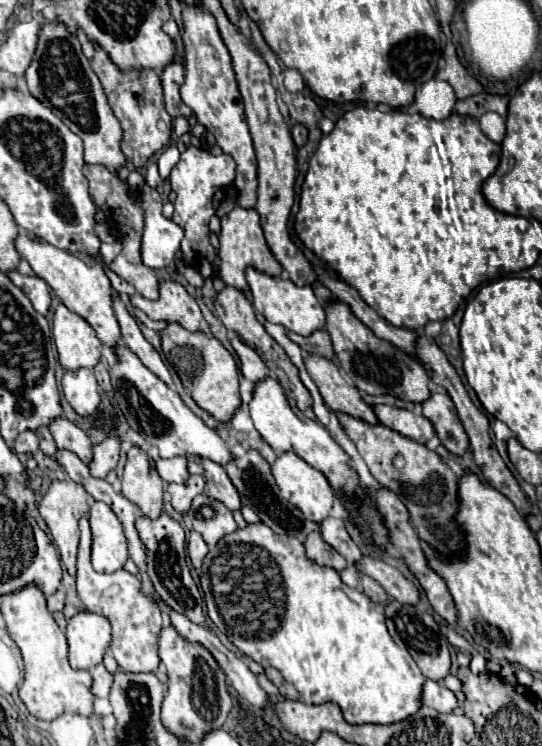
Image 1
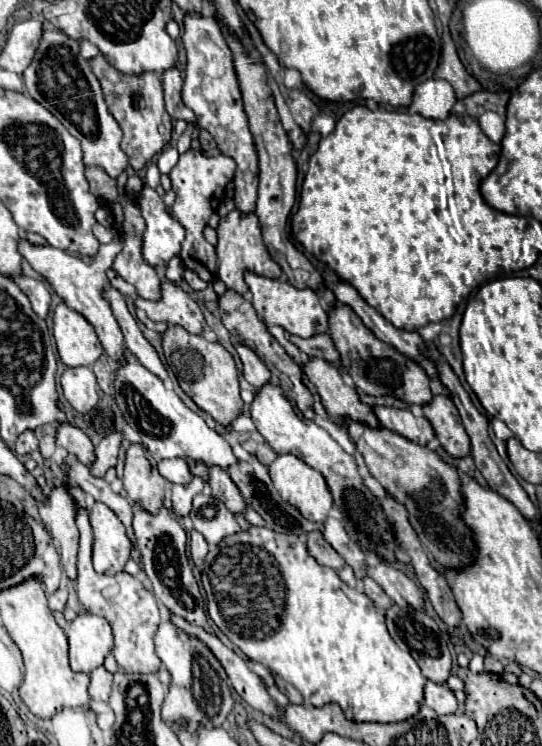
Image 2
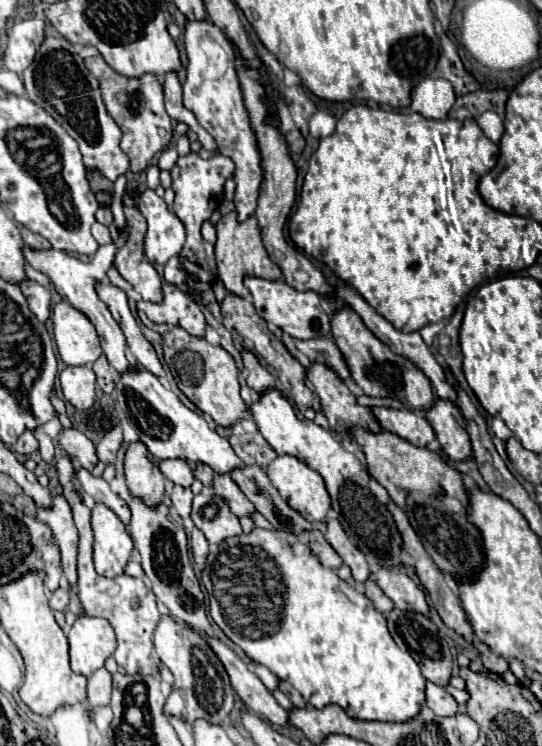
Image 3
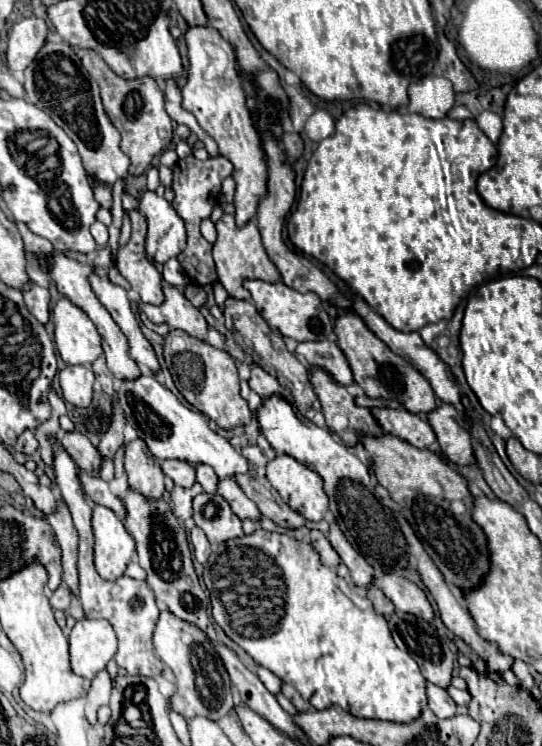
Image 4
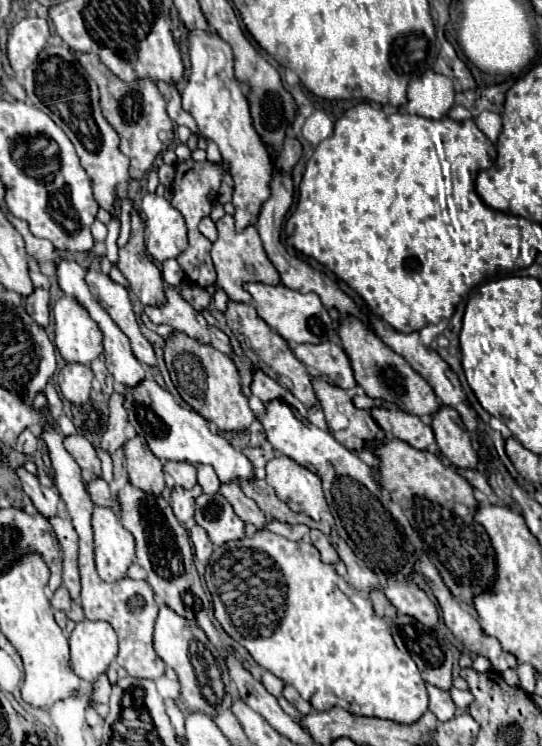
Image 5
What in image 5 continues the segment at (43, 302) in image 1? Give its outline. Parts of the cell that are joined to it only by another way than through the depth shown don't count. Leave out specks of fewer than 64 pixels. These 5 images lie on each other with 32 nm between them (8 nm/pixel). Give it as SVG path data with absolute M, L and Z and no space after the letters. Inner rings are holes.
M36 288L32 296L26 298L26 312L34 318L34 322L42 328L50 322L50 310L48 310L48 292L42 288Z

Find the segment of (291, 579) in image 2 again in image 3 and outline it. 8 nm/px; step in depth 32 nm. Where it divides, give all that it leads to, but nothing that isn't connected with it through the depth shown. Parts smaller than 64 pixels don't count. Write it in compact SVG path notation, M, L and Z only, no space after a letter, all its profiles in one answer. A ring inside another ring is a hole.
M254 528L250 534L242 534L242 536L234 536L224 540L218 546L218 552L214 556L208 558L206 562L206 570L210 574L212 580L212 598L216 602L216 606L212 606L212 618L214 622L222 628L222 632L234 642L238 644L254 662L266 666L268 670L272 670L280 680L290 682L300 694L302 698L312 704L314 708L324 708L328 704L338 704L340 708L344 708L344 712L352 718L358 720L380 720L380 722L404 722L404 720L412 720L412 716L418 716L420 708L426 704L426 696L424 696L424 686L426 680L420 672L420 666L414 662L414 658L408 652L402 652L396 642L392 640L388 628L386 628L386 618L384 614L380 614L372 602L360 594L358 590L346 586L338 574L332 568L324 568L316 556L312 554L312 550L308 548L306 542L302 542L298 536L288 534L288 532L278 532L278 530L264 530L264 528Z

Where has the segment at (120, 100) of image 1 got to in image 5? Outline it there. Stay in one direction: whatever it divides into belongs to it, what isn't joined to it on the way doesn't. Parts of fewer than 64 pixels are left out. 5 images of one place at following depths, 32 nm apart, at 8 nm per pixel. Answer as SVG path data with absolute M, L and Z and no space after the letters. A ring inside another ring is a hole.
M88 56L88 60L80 60L80 64L100 88L100 108L108 124L120 136L120 152L130 158L130 178L140 180L152 168L156 156L174 142L174 124L166 114L166 102L162 94L148 78L130 84L122 82L112 72L108 72L98 56Z

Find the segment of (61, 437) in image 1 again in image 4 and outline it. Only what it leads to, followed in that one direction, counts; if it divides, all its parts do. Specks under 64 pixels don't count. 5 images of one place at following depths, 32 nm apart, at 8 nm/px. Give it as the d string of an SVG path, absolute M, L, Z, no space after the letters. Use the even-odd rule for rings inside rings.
M68 432L62 436L62 446L66 448L66 452L74 458L74 462L84 470L84 472L94 472L100 470L100 454L98 450L92 446L92 442L80 434L80 432Z

